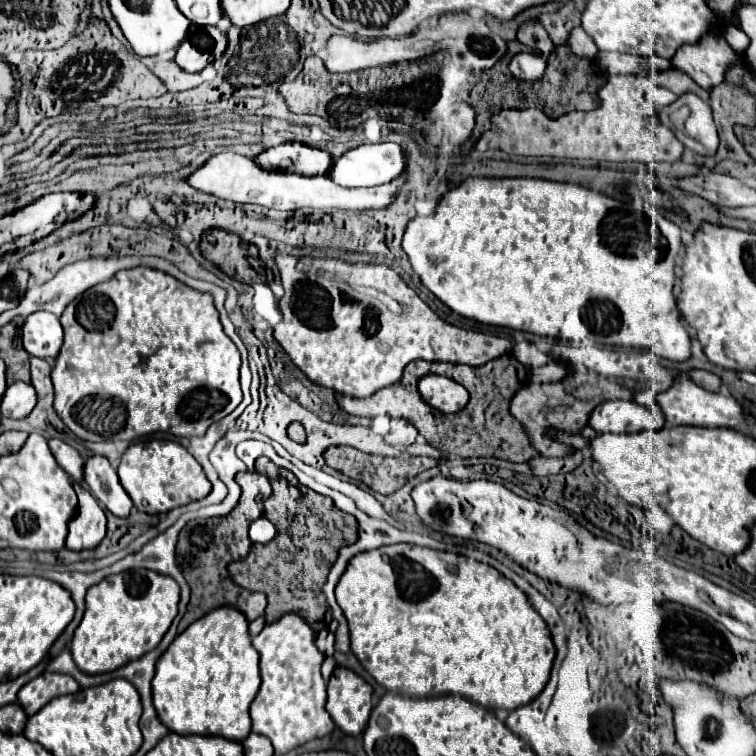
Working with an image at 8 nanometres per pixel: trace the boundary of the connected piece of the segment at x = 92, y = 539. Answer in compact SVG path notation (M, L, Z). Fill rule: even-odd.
M75 483L75 491L79 495L79 507L73 521L69 521L69 535L65 547L71 551L93 549L105 537L107 519L97 499L87 489Z

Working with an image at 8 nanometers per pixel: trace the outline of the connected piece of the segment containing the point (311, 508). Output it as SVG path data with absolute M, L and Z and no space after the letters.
M261 457L255 463L255 469L271 481L273 493L265 503L265 517L275 525L277 535L265 545L255 543L249 555L229 563L227 571L237 585L267 595L267 623L275 623L279 617L295 613L305 623L317 627L325 623L331 613L323 595L323 585L339 549L355 543L357 519L337 509L329 497L301 485L291 471L277 467L267 457Z

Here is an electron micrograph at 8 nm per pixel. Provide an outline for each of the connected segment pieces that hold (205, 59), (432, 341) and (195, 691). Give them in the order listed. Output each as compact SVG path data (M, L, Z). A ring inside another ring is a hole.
M205 27L201 31L197 31L195 37L183 41L183 45L177 51L175 63L181 69L195 73L195 71L201 71L207 65L215 63L217 59L221 59L225 49L227 49L227 35L219 29Z
M277 255L277 267L281 273L285 295L279 303L283 321L275 327L275 339L287 351L291 361L303 373L307 373L309 379L323 383L325 387L333 387L339 393L351 397L373 395L375 391L399 381L403 367L419 357L425 357L427 361L483 365L507 353L513 347L503 337L465 331L441 321L429 309L429 305L421 301L411 287L407 287L407 283L399 277L399 273L395 273L387 265L345 263L341 259L311 259L311 257L299 259L293 255ZM437 345L443 357L435 357Z
M219 607L219 609L213 609L213 613L207 613L203 615L199 621L195 621L193 625L189 625L181 635L175 637L175 641L169 645L169 649L159 657L157 661L157 667L155 667L155 677L153 677L153 707L157 711L157 717L159 721L169 729L169 731L175 731L177 735L211 735L211 737L223 737L223 739L229 739L229 741L237 741L241 743L243 737L247 737L247 733L251 733L251 717L249 717L249 705L251 701L255 699L257 691L259 691L259 653L253 649L251 645L251 637L249 637L249 631L247 631L247 625L249 621L243 617L241 611L233 609L233 607Z

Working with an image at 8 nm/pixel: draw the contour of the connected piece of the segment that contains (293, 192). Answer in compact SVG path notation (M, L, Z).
M219 153L213 155L201 169L197 169L189 177L189 185L211 193L219 199L235 201L235 203L257 203L269 209L279 209L279 211L295 211L303 207L333 207L333 209L345 209L345 211L367 211L367 209L385 209L395 203L405 179L393 181L389 185L379 185L379 187L367 187L367 189L349 189L335 185L331 177L327 175L315 175L315 177L305 177L297 173L283 173L283 171L269 171L263 169L259 163L255 163L249 157L237 155L237 153Z

